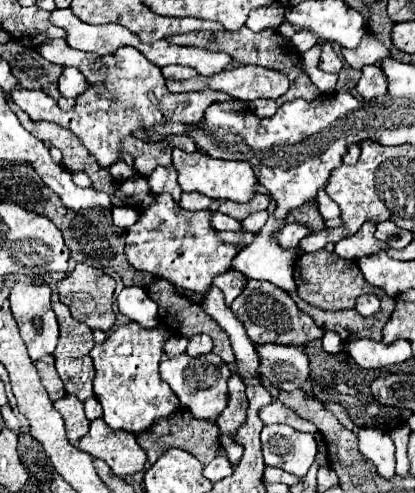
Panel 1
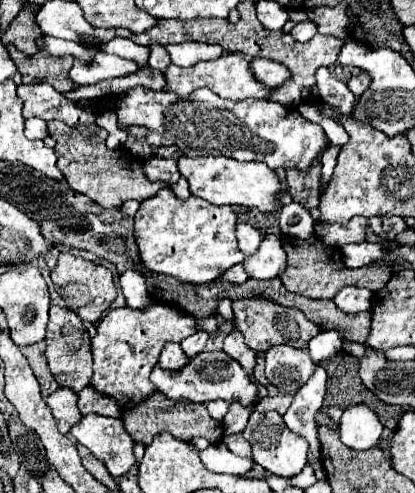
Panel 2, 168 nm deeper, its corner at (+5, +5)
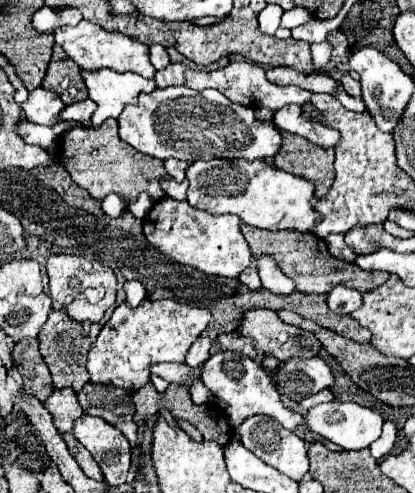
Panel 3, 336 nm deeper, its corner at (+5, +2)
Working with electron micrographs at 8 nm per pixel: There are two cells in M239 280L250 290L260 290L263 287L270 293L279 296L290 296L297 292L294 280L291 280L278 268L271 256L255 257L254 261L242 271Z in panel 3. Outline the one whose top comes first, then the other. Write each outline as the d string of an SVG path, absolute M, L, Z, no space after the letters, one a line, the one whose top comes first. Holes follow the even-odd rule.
M263 255L255 257L254 261L258 263L258 272L262 281L262 286L270 293L279 296L290 296L297 292L294 280L291 280L278 268L271 256Z
M253 261L250 266L239 275L239 280L242 284L248 286L250 290L262 289L263 286L258 272L258 263Z

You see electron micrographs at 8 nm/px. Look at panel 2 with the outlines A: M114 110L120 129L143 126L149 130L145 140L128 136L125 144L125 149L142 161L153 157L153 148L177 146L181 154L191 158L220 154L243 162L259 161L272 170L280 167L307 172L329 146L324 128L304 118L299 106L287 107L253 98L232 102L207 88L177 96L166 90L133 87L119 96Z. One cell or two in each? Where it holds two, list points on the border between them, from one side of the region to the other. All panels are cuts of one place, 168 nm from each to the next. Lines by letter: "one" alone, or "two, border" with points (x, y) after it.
A: one

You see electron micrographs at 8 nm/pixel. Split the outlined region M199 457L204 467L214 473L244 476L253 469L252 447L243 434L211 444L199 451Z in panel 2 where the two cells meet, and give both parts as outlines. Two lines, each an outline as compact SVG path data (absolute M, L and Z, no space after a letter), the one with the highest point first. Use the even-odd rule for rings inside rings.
M243 434L231 435L230 438L223 439L222 441L235 455L253 460L252 447Z
M223 441L199 451L199 457L204 467L214 473L244 476L253 469L253 461L235 455Z

